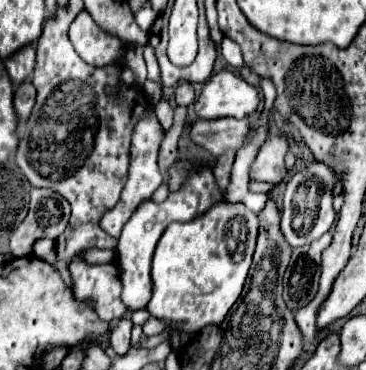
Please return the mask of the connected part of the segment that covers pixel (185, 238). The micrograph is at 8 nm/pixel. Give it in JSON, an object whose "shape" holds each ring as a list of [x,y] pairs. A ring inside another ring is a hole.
{"shape":[[[216,203],[208,213],[196,217],[194,221],[170,223],[162,239],[158,241],[152,259],[152,299],[146,307],[150,315],[168,325],[174,325],[182,333],[196,333],[204,325],[220,325],[244,289],[244,281],[248,277],[252,253],[256,247],[256,235],[258,217],[240,203]]]}

